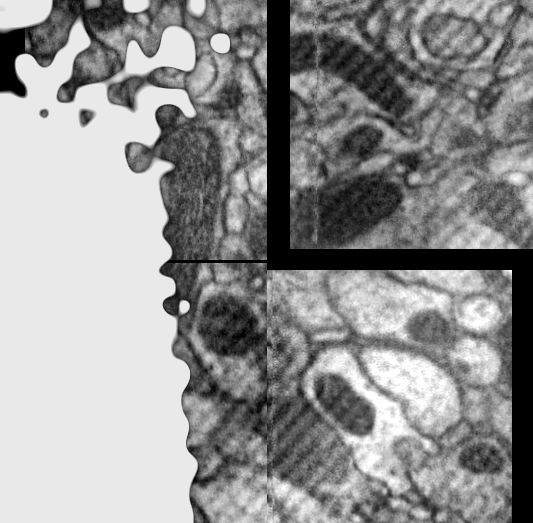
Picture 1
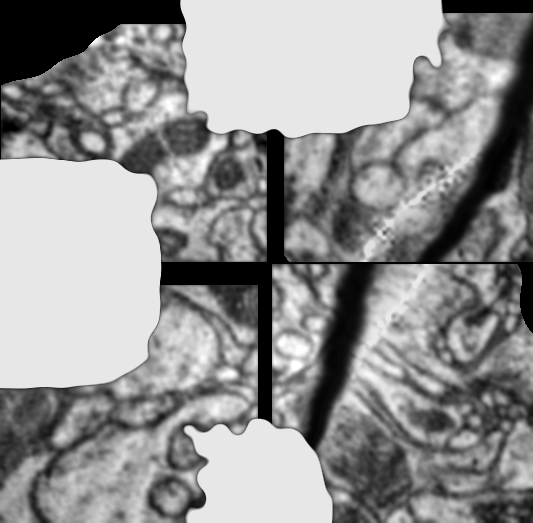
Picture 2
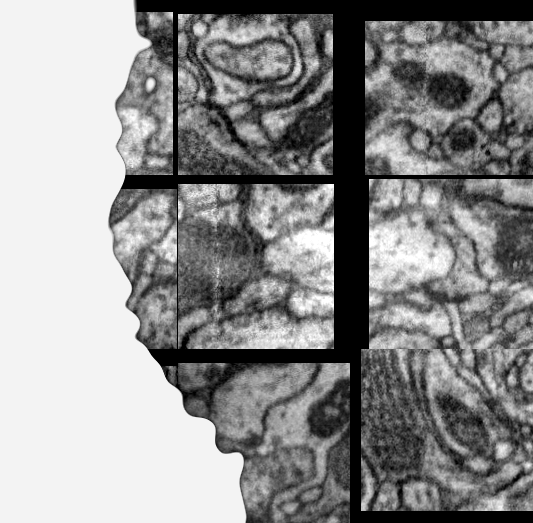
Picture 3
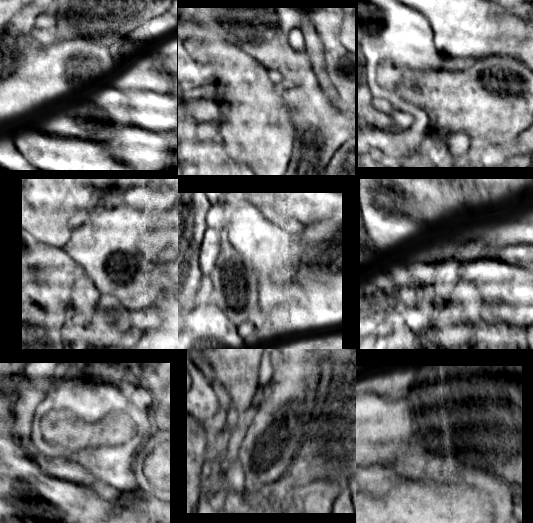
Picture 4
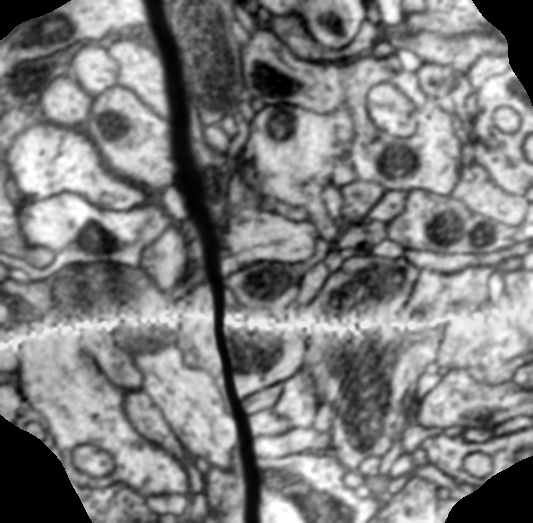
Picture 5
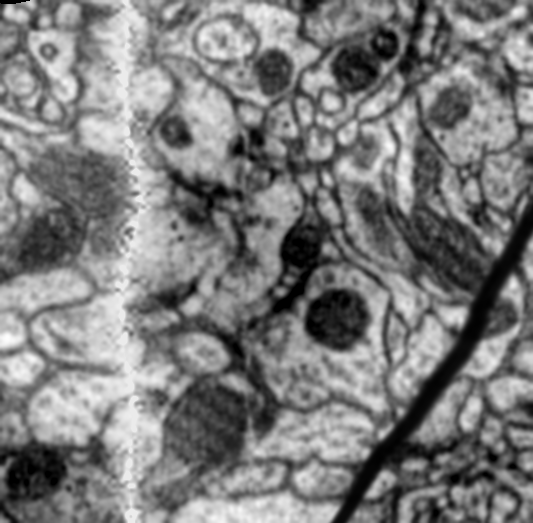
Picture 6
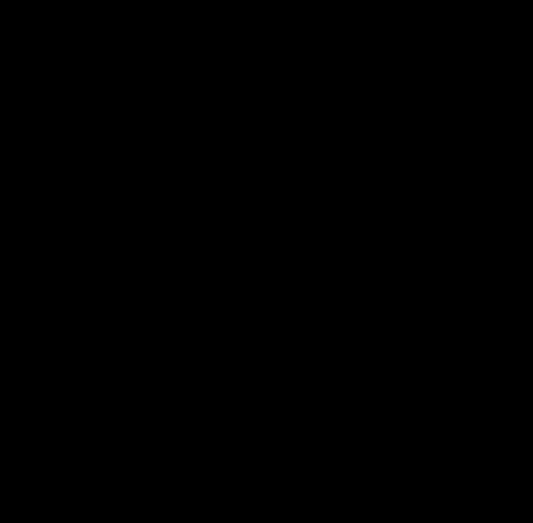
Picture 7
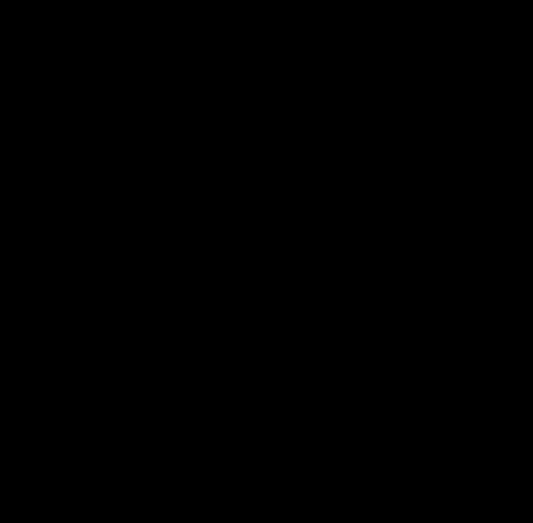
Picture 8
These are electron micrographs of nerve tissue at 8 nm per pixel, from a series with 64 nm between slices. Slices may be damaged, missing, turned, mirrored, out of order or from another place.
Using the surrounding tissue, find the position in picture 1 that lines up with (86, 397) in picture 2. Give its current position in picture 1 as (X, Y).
(244, 434)

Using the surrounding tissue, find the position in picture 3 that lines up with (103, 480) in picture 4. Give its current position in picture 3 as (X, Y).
(234, 103)

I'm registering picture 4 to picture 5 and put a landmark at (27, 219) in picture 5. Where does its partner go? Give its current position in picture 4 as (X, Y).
(426, 67)

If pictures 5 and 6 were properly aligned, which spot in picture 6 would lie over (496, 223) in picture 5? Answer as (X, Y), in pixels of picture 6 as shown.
(378, 29)

